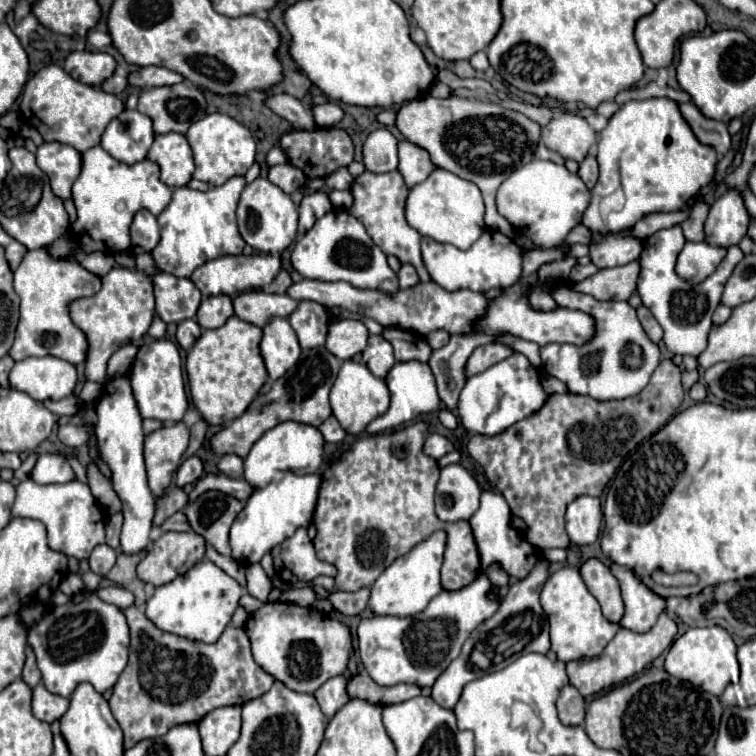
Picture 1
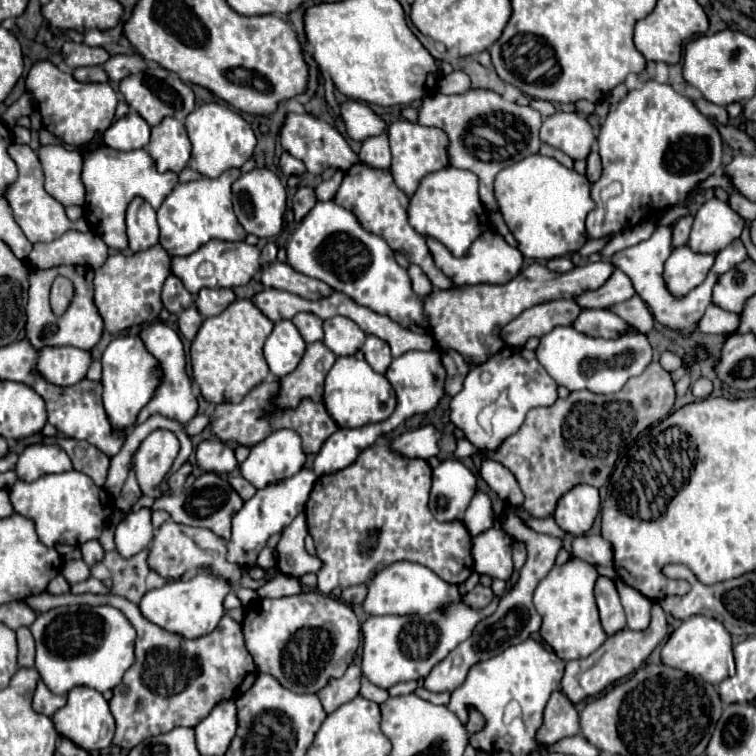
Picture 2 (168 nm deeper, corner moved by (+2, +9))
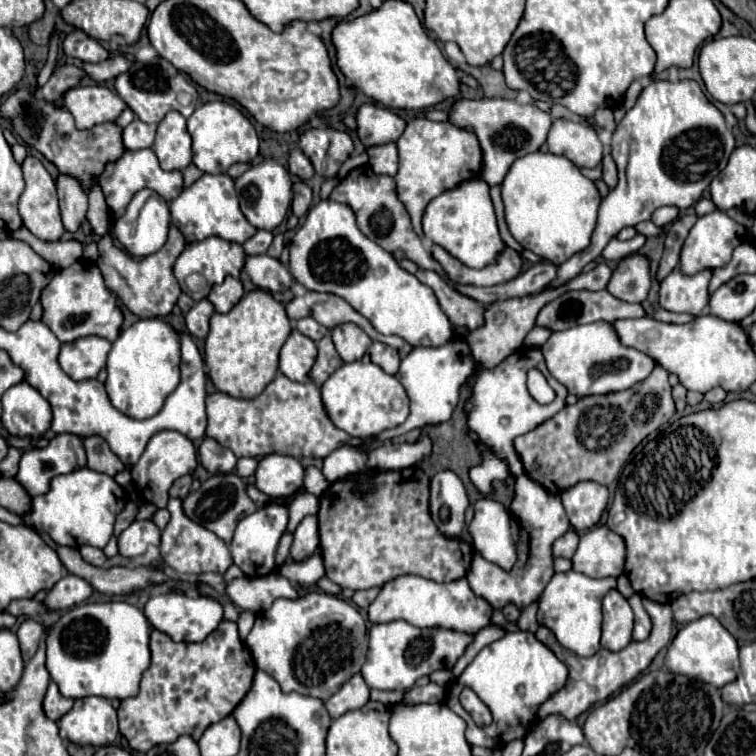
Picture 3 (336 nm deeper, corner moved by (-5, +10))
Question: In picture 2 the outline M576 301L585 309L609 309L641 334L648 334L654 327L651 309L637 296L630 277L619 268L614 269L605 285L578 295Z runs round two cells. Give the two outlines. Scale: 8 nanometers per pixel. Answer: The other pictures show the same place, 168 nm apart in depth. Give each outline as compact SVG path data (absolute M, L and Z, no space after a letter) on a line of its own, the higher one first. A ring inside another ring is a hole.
M615 268L605 285L578 295L576 301L585 309L610 309L613 304L630 300L634 295L637 295L637 292L630 277L619 268Z
M634 295L630 300L613 304L610 312L620 316L622 320L633 326L635 331L648 334L654 327L653 313L640 296Z

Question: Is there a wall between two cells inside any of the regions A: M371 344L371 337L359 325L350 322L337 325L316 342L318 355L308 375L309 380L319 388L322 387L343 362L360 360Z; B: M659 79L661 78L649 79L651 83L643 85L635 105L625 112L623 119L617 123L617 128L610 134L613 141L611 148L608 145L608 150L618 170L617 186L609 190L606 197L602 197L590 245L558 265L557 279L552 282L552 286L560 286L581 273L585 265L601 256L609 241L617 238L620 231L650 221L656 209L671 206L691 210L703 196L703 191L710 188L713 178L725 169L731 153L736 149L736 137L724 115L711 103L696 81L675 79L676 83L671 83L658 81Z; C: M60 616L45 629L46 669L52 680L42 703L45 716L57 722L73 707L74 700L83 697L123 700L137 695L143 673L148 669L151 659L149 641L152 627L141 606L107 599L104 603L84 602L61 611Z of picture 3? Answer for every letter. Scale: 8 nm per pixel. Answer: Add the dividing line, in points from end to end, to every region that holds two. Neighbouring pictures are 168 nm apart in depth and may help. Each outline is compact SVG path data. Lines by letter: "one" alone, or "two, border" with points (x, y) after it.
A: two, border (329, 333), (334, 349), (343, 361)
B: one
C: two, border (52, 679), (58, 690), (64, 696), (73, 700)

